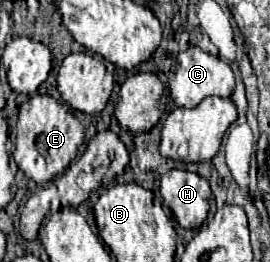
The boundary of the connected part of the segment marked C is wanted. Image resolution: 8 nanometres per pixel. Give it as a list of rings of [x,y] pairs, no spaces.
[[[189,46],[185,52],[179,52],[175,70],[169,76],[171,98],[181,108],[195,108],[203,98],[213,96],[213,94],[221,98],[229,98],[233,88],[235,88],[235,78],[233,78],[231,66],[213,54],[203,52],[197,46]]]

